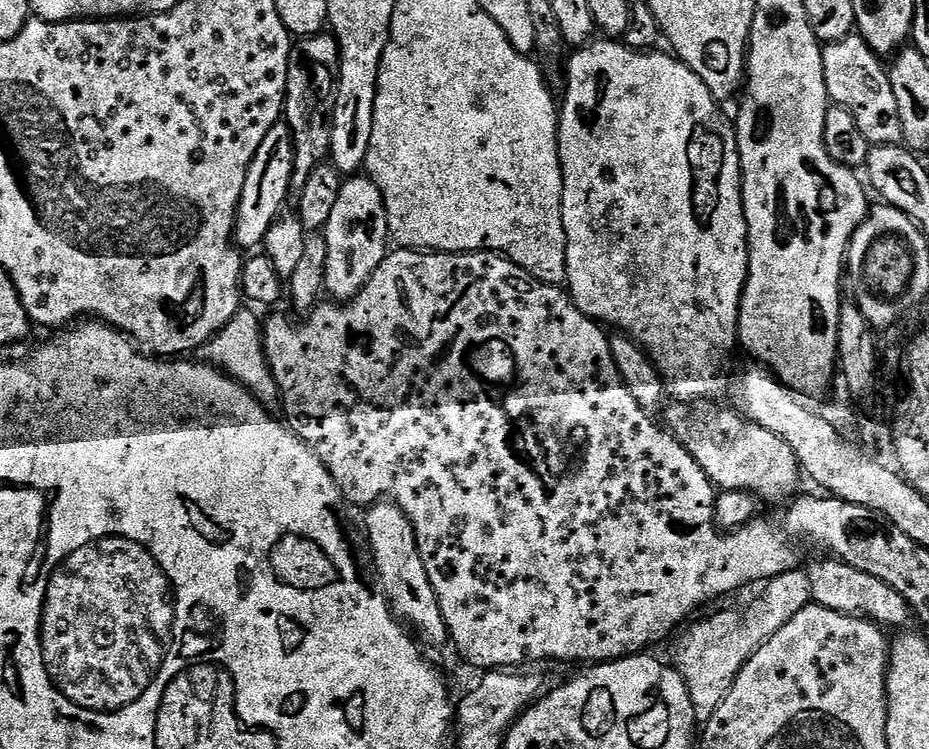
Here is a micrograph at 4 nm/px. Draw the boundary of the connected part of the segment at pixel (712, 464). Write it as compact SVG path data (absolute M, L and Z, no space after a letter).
M684 402L671 403L664 412L665 425L684 449L703 468L715 487L729 491L748 491L759 501L785 503L796 493L802 472L794 450L772 431L726 410L714 410L698 415L697 407Z

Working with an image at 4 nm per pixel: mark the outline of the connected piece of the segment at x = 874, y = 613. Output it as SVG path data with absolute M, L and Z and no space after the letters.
M826 558L824 560L825 560L824 562L818 562L818 563L812 565L811 568L808 568L807 572L806 572L808 582L809 582L809 590L811 592L811 599L813 601L815 601L815 603L822 605L822 607L824 607L824 608L829 608L830 610L834 610L835 612L846 612L849 614L855 614L858 616L865 617L865 618L875 622L877 625L880 625L880 626L885 626L884 624L889 624L889 626L892 628L897 627L896 629L899 629L901 626L904 626L904 625L899 626L899 624L904 624L907 622L908 616L910 617L910 607L909 607L907 601L905 601L903 599L903 597L895 591L895 589L890 587L886 582L880 581L879 578L872 577L868 573L863 573L862 570L858 570L854 567L850 567L850 565L845 564L845 562L843 562L843 561L840 561L840 560L835 559L835 558Z

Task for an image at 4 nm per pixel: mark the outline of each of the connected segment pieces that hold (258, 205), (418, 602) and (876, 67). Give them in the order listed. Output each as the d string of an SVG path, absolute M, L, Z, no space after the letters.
M277 122L262 138L262 146L258 146L258 154L254 154L254 162L250 162L246 174L246 186L242 186L240 204L236 208L236 231L234 243L237 249L259 249L264 243L270 226L281 215L280 207L284 198L290 194L292 184L292 131L283 122Z
M387 498L371 505L365 512L368 513L364 516L364 524L368 527L368 544L372 547L372 560L376 563L376 576L380 579L379 591L392 609L393 616L415 633L421 645L447 645L448 627L442 618L434 586L430 586L426 566L422 566L422 558L416 549L412 523L399 506Z
M853 34L833 44L823 45L824 77L828 99L835 107L844 108L858 124L858 130L869 145L903 145L902 118L898 118L898 102L894 102L894 90L890 86L885 65L872 52L863 38Z

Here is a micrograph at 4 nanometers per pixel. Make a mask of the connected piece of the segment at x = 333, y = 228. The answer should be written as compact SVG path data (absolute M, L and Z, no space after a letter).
M357 174L341 183L338 202L334 202L334 210L330 210L330 222L326 222L322 235L326 240L323 291L329 292L333 301L350 301L370 282L374 270L378 270L390 251L384 196L371 176Z

